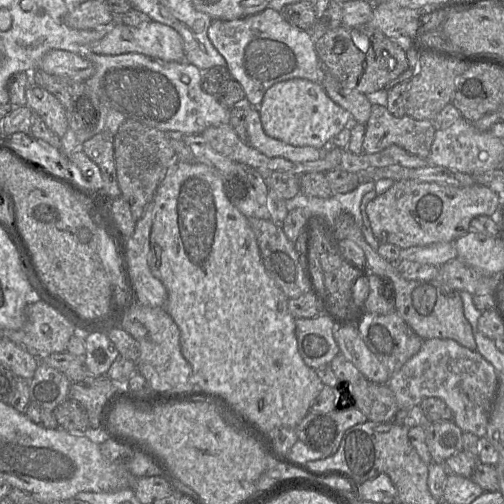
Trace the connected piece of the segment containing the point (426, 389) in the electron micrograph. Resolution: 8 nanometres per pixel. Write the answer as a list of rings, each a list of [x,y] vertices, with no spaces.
[[[452,339],[423,340],[421,349],[396,373],[392,374],[388,386],[393,391],[399,409],[411,409],[427,397],[437,397],[446,402],[453,412],[453,421],[463,431],[479,438],[486,436],[487,424],[498,388],[498,373],[477,351],[471,351]]]

